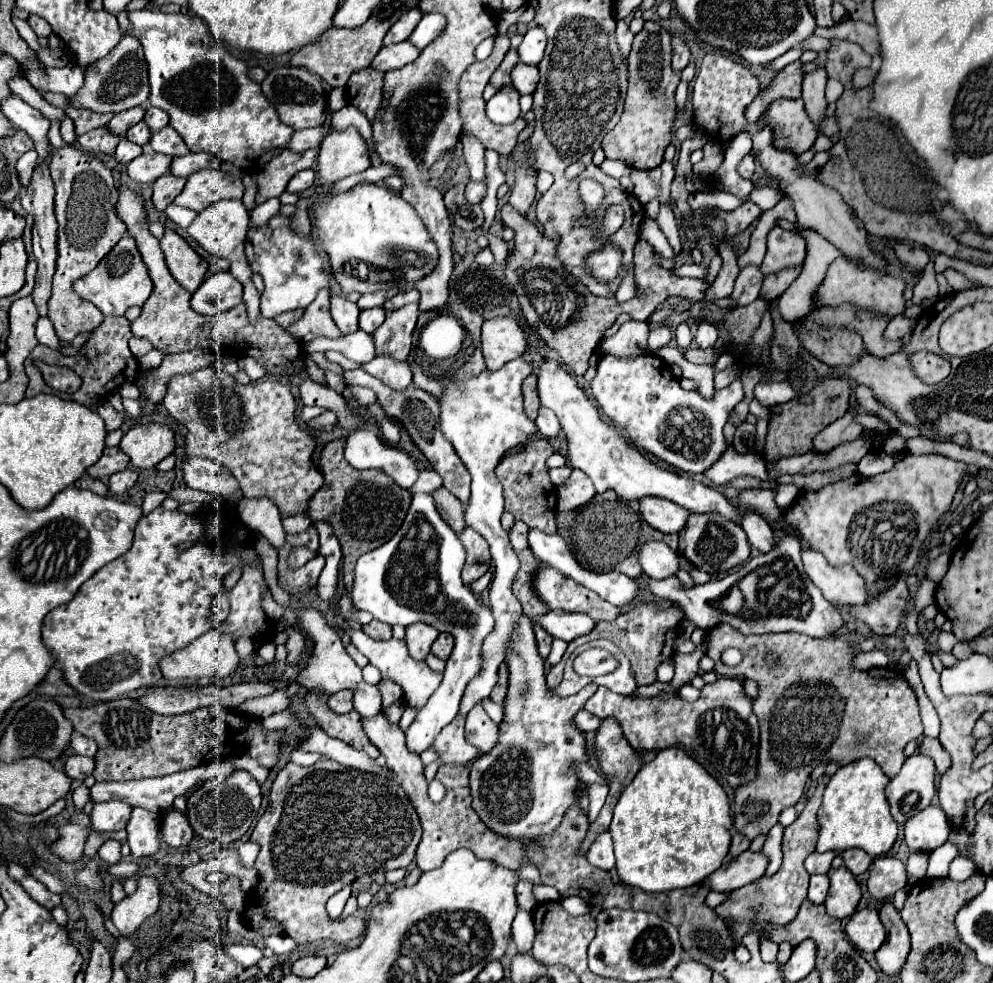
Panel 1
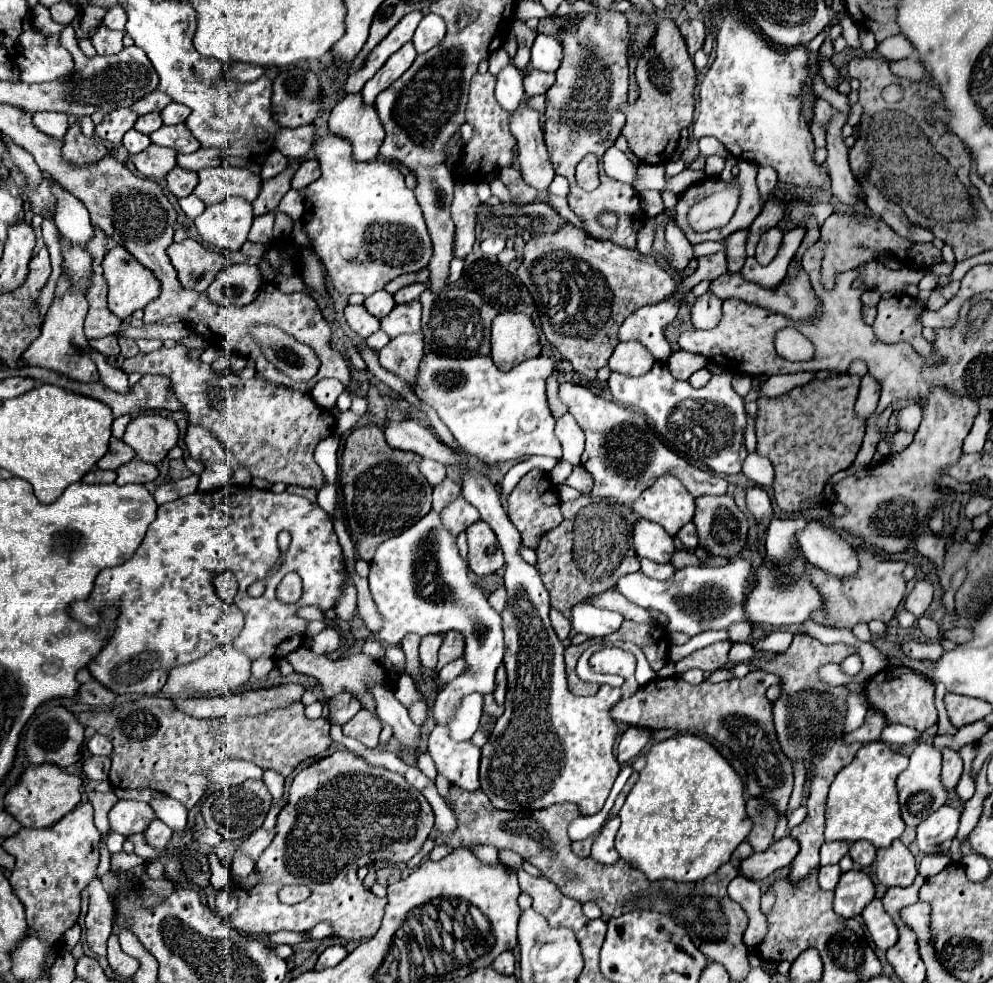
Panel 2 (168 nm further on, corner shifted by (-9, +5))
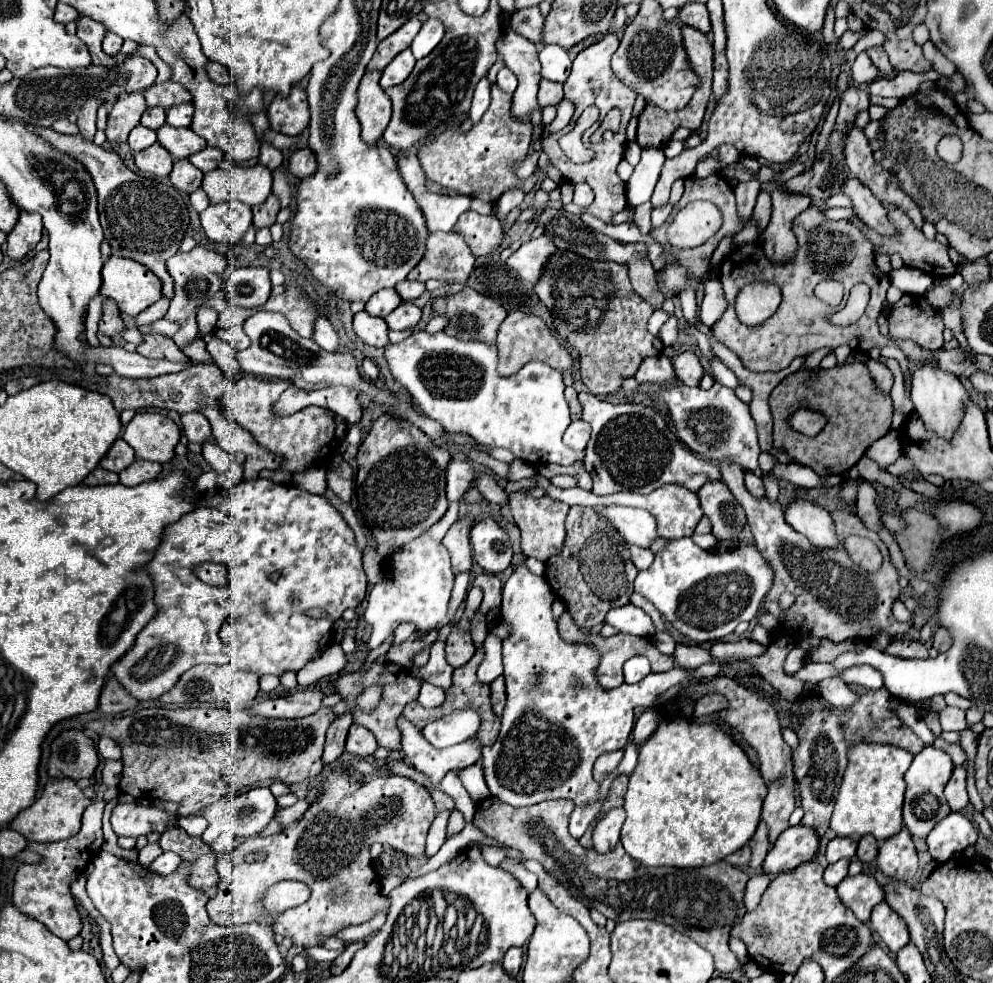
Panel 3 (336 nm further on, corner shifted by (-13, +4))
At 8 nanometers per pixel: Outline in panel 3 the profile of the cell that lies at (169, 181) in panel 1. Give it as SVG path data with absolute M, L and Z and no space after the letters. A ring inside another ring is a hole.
M181 159L181 161L175 161L173 163L173 171L169 175L171 183L179 189L179 191L185 191L185 193L191 193L195 189L201 187L201 181L203 181L203 173L193 167L189 163L189 159Z

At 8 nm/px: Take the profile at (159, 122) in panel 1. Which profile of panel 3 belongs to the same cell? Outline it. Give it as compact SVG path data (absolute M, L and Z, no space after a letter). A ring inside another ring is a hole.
M183 103L167 109L167 123L171 127L189 127L193 119L193 103Z

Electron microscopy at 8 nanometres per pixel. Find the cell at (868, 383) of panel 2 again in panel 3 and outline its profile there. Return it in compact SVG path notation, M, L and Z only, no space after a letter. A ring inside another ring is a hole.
M869 359L867 367L869 367L869 371L871 371L871 375L873 375L875 383L877 383L877 387L889 393L891 387L893 387L893 373L891 373L891 369L887 365L879 363L879 361L873 361L873 359Z

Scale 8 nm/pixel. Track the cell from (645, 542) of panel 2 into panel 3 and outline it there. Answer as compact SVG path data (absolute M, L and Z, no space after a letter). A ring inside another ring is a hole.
M609 505L599 509L597 515L601 519L607 519L627 543L649 547L657 539L657 523L645 509Z

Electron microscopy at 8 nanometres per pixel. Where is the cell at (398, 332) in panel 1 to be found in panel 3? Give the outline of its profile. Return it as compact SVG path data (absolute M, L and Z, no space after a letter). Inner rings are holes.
M405 301L401 303L397 309L393 309L385 321L387 325L393 329L393 331L401 331L401 329L407 329L407 327L415 327L421 319L421 309L411 303L411 301Z

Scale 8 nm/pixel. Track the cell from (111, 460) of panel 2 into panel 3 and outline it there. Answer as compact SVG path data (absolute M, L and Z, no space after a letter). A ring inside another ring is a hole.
M117 439L111 449L107 451L107 455L101 459L101 467L107 469L107 471L113 471L113 473L121 473L125 467L129 467L131 463L135 461L135 453L133 449L123 441L123 439Z

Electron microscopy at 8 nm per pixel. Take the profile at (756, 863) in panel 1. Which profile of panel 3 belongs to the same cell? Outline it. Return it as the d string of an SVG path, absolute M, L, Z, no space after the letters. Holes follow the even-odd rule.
M795 825L783 831L777 839L777 843L771 847L771 851L765 857L763 873L775 877L783 871L791 871L801 863L807 863L815 857L819 849L821 837L815 829L805 825Z

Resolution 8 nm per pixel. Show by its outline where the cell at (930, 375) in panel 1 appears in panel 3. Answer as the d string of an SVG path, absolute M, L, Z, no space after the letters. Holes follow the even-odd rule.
M903 295L889 313L889 335L893 339L911 339L923 349L937 351L943 347L943 319L925 297Z

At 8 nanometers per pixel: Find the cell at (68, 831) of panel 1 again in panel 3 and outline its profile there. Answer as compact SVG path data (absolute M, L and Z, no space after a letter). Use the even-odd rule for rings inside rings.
M93 801L85 809L83 825L77 837L57 841L57 843L29 843L29 849L41 853L43 861L37 865L21 865L15 875L13 905L19 909L19 913L43 923L53 935L61 937L63 941L77 937L81 931L81 917L73 901L73 895L69 891L69 885L85 871L87 863L91 863L97 857L103 845L103 833L101 833L103 809L105 809L105 801Z

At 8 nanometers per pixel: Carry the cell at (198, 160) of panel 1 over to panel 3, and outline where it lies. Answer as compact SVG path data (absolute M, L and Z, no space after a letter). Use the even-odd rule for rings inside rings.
M205 147L203 151L199 151L199 153L195 153L195 155L189 157L189 161L195 167L199 167L203 173L217 169L223 159L225 159L225 153L221 149L215 149L215 147Z

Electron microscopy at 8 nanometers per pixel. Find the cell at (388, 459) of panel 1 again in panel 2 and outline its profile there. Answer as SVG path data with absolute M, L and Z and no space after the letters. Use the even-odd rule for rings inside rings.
M421 458L421 462L419 462L419 472L421 472L421 474L427 478L427 482L433 484L433 486L445 478L445 466L439 464L439 462L435 462L435 460L429 460L429 458Z

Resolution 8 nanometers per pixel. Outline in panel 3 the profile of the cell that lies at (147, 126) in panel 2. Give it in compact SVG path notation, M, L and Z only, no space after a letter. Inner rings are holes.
M147 107L143 117L141 117L141 125L149 127L149 129L159 129L165 123L165 109L161 107Z

